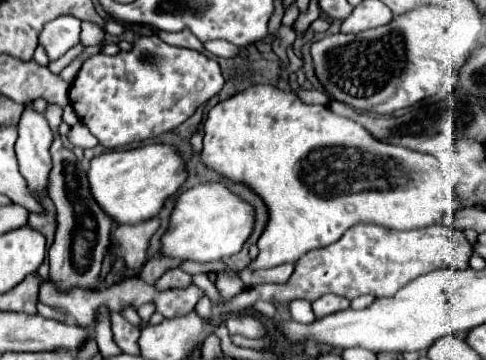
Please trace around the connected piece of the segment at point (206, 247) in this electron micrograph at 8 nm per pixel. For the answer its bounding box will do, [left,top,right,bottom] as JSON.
[162,184,254,262]

